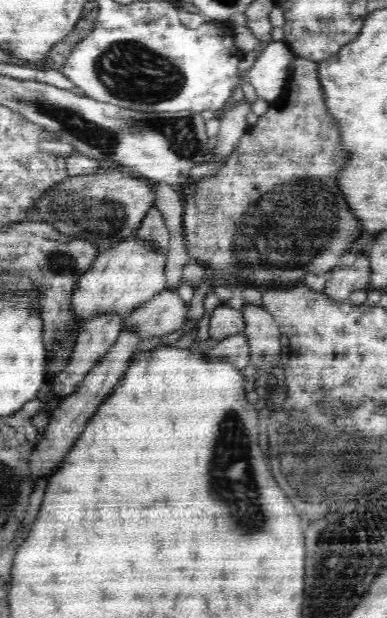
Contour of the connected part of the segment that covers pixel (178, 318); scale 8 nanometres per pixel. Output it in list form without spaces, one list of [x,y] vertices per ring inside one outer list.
[[[166,289],[158,293],[158,295],[154,295],[150,301],[132,310],[126,317],[123,317],[123,327],[135,331],[142,340],[158,336],[162,337],[182,328],[184,323],[188,321],[186,319],[188,308],[189,305],[182,301],[176,290]]]

